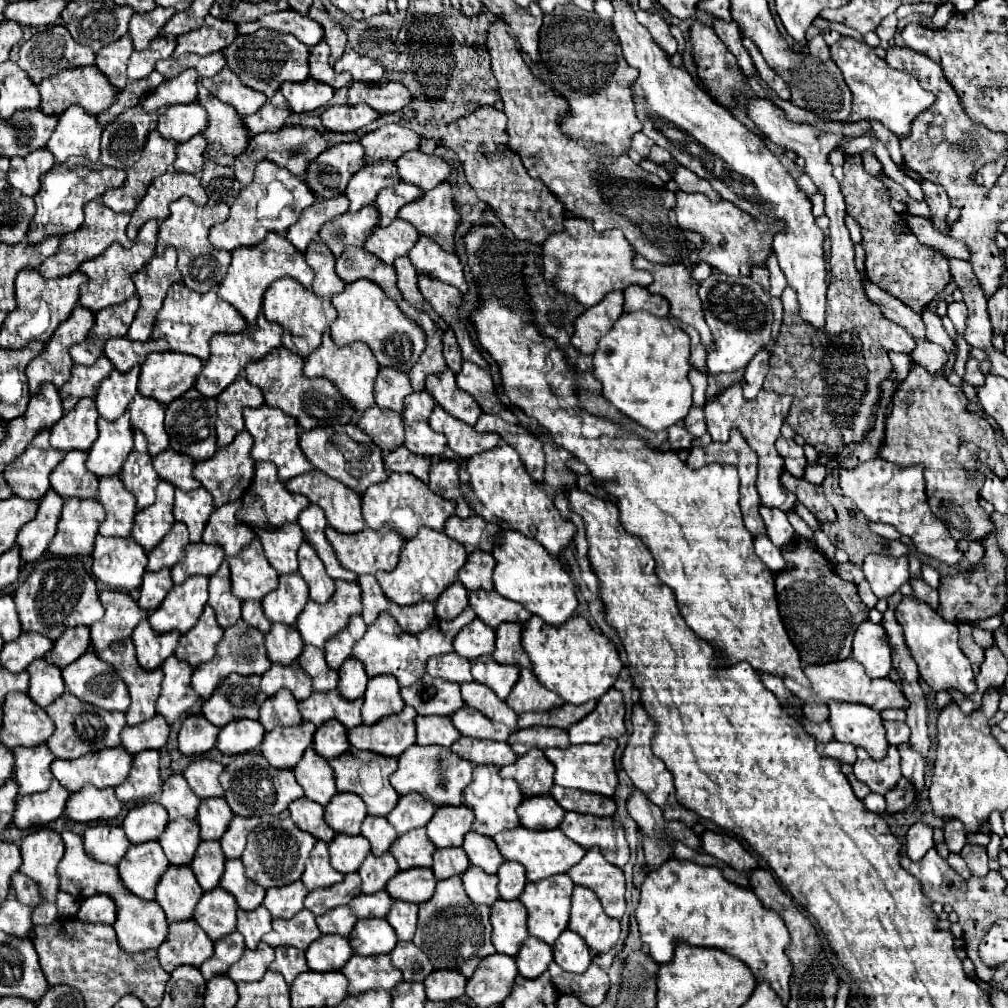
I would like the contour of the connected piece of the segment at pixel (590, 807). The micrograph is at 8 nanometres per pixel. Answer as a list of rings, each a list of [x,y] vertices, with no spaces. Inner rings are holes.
[[[553,786],[549,792],[565,810],[573,810],[579,814],[593,814],[593,816],[613,816],[615,814],[615,802],[613,798],[591,794],[583,790],[567,790],[561,786]]]

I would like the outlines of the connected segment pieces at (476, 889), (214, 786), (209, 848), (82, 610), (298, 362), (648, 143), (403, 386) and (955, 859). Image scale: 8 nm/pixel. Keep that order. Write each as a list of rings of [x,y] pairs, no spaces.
[[[469,866],[461,880],[463,880],[463,886],[465,886],[467,896],[469,896],[475,904],[491,906],[493,902],[499,900],[497,876],[489,876],[489,874],[485,874],[481,868]]]
[[[199,758],[189,764],[189,768],[183,772],[183,776],[199,798],[221,798],[225,794],[221,782],[219,782],[221,772],[223,772],[223,766],[219,762]]]
[[[201,842],[195,860],[191,862],[191,868],[195,872],[195,878],[203,890],[213,890],[219,886],[223,868],[225,868],[225,856],[219,846],[219,842]]]
[[[49,558],[43,560],[29,578],[15,590],[15,606],[23,632],[39,632],[49,640],[57,640],[67,628],[91,626],[103,618],[103,606],[93,576],[77,560]]]
[[[279,346],[277,350],[271,350],[263,360],[251,362],[245,368],[245,378],[251,380],[253,386],[261,388],[267,406],[279,408],[285,414],[293,416],[303,430],[311,430],[317,426],[347,424],[355,416],[355,410],[351,406],[347,406],[347,400],[343,400],[343,396],[339,396],[337,388],[331,382],[327,382],[323,378],[307,380],[303,376],[303,358],[291,354],[283,346]]]
[[[637,132],[633,138],[631,138],[631,146],[641,154],[641,158],[647,158],[651,154],[651,146],[653,146],[653,140],[647,138],[643,132]]]
[[[381,368],[375,382],[375,402],[379,408],[387,408],[393,412],[403,412],[403,398],[413,392],[409,376],[405,372],[395,372],[395,368]]]
[[[949,854],[949,858],[947,858],[947,862],[949,862],[949,866],[957,872],[957,874],[961,874],[963,878],[967,878],[967,876],[971,876],[971,872],[969,872],[969,868],[967,868],[967,864],[965,864],[965,860],[961,858],[961,854]]]

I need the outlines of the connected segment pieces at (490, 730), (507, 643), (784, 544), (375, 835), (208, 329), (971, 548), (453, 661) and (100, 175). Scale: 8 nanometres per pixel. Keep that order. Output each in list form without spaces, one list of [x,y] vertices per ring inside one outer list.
[[[463,706],[459,712],[451,716],[451,722],[461,732],[461,736],[467,738],[487,738],[487,740],[507,740],[513,728],[507,728],[505,724],[491,722],[483,714],[479,714],[475,708]]]
[[[503,622],[495,634],[495,652],[493,658],[499,664],[509,664],[509,666],[519,666],[519,668],[531,668],[529,656],[521,646],[521,624],[507,624]]]
[[[761,504],[761,508],[759,508],[759,514],[761,514],[763,524],[765,524],[765,528],[767,528],[769,540],[771,540],[777,548],[781,548],[781,550],[791,548],[797,536],[795,536],[793,526],[789,524],[787,516],[785,516],[781,510],[777,510],[777,508],[767,508],[767,506],[763,506],[763,504]]]
[[[367,816],[363,820],[361,834],[371,842],[371,852],[375,856],[383,856],[389,850],[391,842],[397,838],[395,828],[391,828],[391,824],[387,824],[385,818],[377,816]]]
[[[173,284],[163,300],[163,308],[157,314],[151,338],[167,340],[169,350],[179,352],[179,354],[189,354],[189,356],[195,356],[205,362],[209,358],[209,338],[213,334],[217,334],[217,332],[235,334],[235,332],[243,332],[245,326],[247,324],[245,324],[243,316],[229,302],[217,298],[217,294],[213,290],[199,294],[199,292],[191,292],[183,284]]]
[[[969,542],[969,546],[967,546],[967,552],[965,552],[965,558],[969,560],[969,564],[971,566],[977,566],[977,564],[981,564],[981,558],[983,558],[983,546],[981,546],[981,542]]]
[[[451,652],[451,654],[441,654],[441,656],[431,656],[431,660],[427,660],[427,674],[431,676],[439,676],[443,680],[449,682],[471,682],[471,664],[467,658]]]
[[[75,156],[71,162],[55,164],[41,180],[41,190],[35,194],[37,212],[31,220],[27,240],[29,244],[39,244],[49,236],[65,236],[69,232],[75,232],[83,224],[83,206],[99,198],[109,188],[119,188],[125,180],[125,170],[119,168],[107,168],[99,162],[83,160],[81,156]]]

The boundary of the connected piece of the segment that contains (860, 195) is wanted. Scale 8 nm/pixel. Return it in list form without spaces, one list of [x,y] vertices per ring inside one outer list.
[[[859,154],[845,156],[843,172],[845,180],[841,182],[841,192],[845,196],[847,212],[861,226],[861,246],[865,250],[865,272],[869,280],[919,312],[923,304],[929,304],[951,282],[949,258],[941,250],[921,244],[907,226],[903,226],[905,232],[895,232],[895,212],[889,206],[891,196],[883,182],[885,176],[869,174],[863,168]]]

